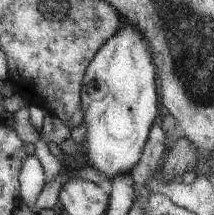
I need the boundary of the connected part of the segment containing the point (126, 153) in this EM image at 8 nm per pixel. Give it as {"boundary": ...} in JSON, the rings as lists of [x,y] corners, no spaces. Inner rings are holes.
{"boundary":[[[125,20],[123,28],[98,50],[85,71],[80,104],[81,124],[86,126],[84,156],[106,180],[130,173],[140,161],[150,130],[158,121],[155,73],[146,40]]]}

